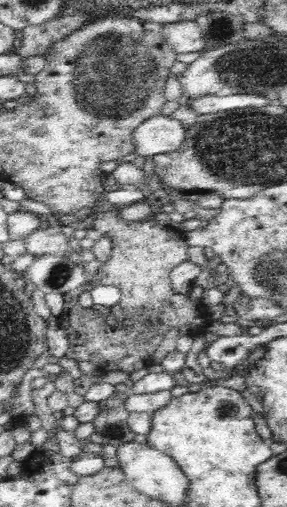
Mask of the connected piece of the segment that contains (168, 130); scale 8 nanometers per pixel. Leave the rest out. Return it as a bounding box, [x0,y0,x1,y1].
[132,115,187,157]

